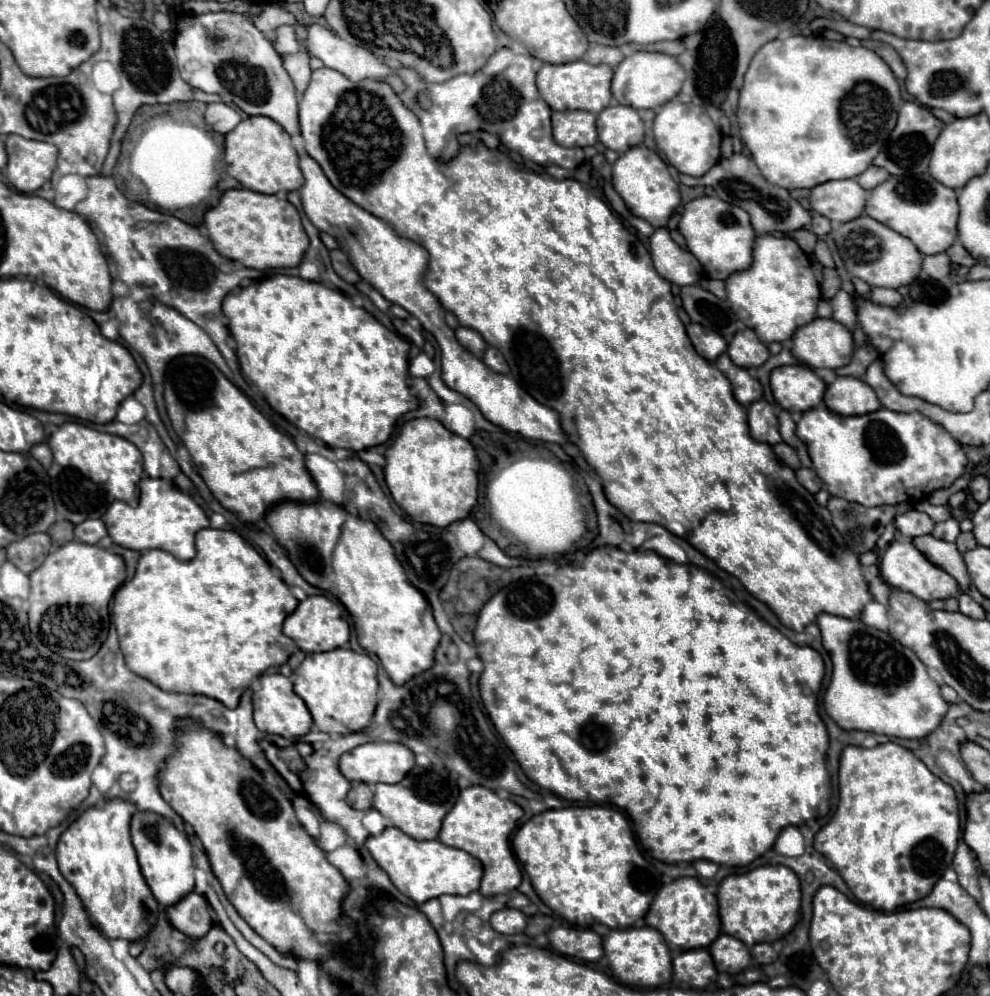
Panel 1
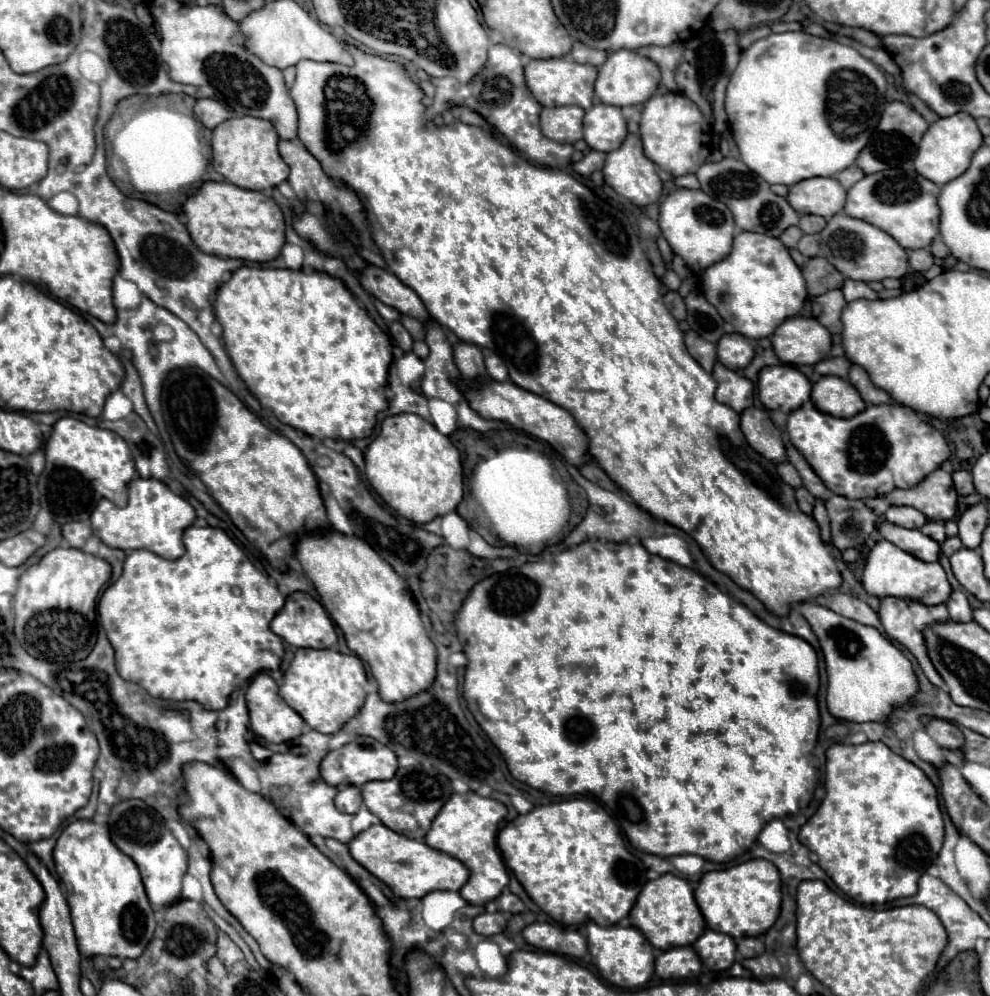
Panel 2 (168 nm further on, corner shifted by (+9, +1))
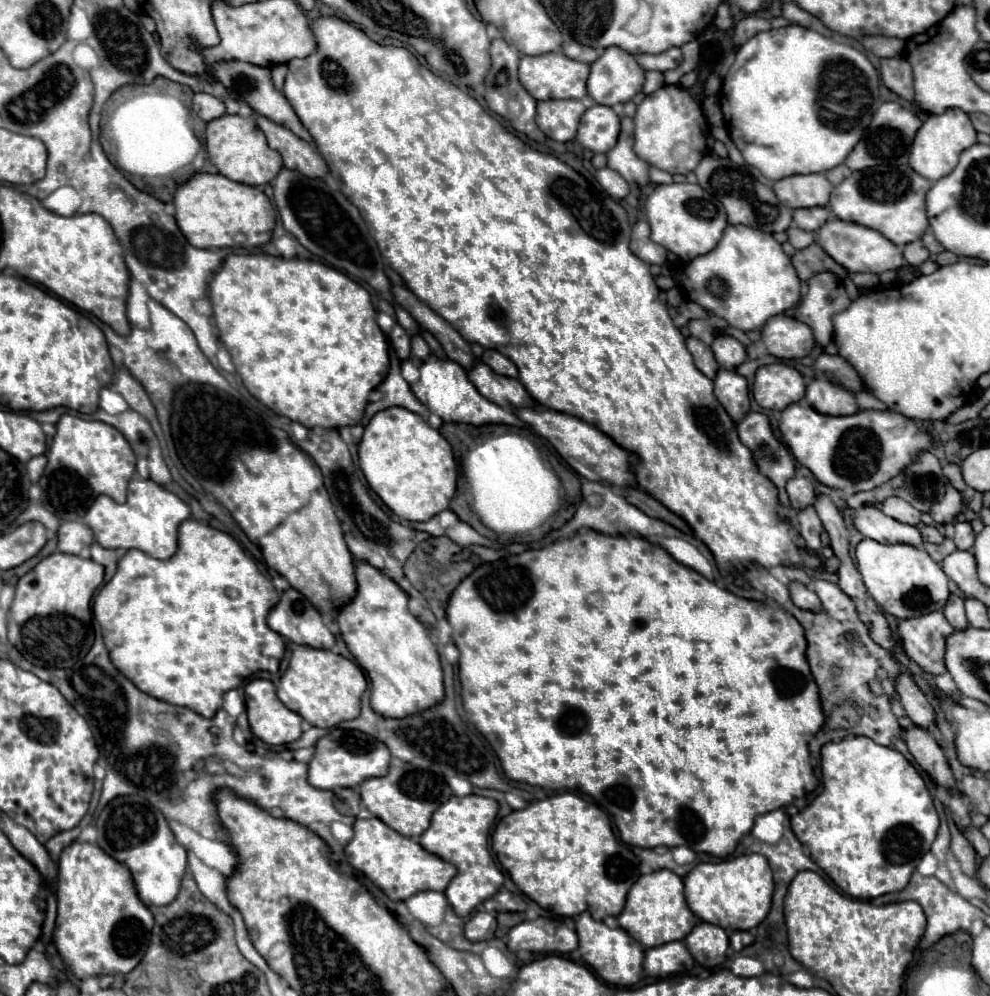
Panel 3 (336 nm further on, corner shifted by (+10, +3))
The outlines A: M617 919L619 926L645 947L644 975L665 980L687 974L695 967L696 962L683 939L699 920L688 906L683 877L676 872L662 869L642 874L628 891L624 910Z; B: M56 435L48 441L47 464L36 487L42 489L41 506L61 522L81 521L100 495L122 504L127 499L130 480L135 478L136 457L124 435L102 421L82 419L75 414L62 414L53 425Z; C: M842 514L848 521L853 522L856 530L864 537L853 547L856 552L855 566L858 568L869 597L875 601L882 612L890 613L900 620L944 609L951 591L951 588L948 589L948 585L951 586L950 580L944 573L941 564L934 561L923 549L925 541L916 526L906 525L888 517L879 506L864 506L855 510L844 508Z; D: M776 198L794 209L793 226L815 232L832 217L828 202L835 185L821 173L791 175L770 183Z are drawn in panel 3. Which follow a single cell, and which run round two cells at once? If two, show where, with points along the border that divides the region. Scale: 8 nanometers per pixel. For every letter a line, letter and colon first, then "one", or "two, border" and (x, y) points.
A: two, border (682, 941), (670, 941), (645, 949)
B: one
C: two, border (864, 538), (873, 538), (883, 544), (902, 542), (922, 548)
D: two, border (827, 207), (810, 206), (794, 210)

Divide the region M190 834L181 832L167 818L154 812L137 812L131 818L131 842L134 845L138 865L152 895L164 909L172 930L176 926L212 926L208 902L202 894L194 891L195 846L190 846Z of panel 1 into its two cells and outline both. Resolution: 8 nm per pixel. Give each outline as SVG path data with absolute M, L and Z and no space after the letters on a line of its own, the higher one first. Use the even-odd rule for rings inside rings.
M137 809L132 815L131 842L135 848L138 865L146 884L162 909L175 905L195 889L195 846L190 846L189 838L190 834L184 834L181 828L159 814Z
M190 892L173 906L164 908L168 924L172 930L176 926L212 926L212 916L208 902L202 894Z

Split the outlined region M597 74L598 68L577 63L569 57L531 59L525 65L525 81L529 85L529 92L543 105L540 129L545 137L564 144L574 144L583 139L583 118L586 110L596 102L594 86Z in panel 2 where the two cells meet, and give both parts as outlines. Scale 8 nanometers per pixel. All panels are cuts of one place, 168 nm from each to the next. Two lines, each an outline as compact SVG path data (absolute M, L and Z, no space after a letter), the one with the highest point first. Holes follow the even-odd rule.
M569 57L531 59L525 65L525 81L529 85L529 92L543 107L578 105L584 110L589 110L596 102L594 86L597 74L598 68L589 64L577 63Z
M578 105L543 107L540 129L545 137L558 143L574 144L583 139L583 118L586 110Z

